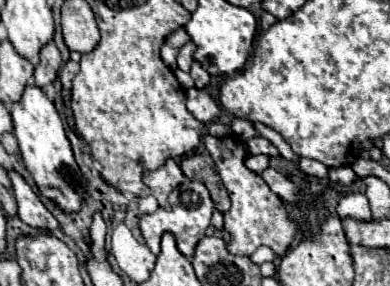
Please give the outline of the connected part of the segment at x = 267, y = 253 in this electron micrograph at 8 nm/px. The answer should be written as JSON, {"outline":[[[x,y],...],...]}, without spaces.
{"outline":[[[258,247],[254,253],[252,253],[252,257],[250,257],[254,263],[258,263],[258,265],[262,265],[264,261],[274,261],[276,259],[276,253],[270,249],[270,247]]]}

